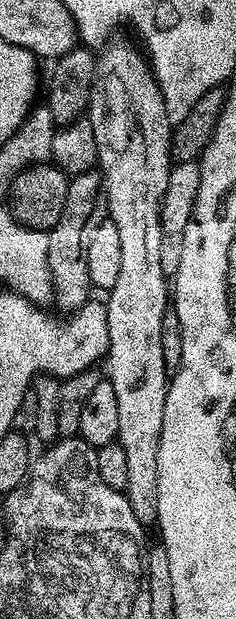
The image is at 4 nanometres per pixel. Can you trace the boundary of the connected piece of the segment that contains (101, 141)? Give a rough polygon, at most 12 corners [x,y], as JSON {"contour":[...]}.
{"contour":[[100,50],[87,120],[121,265],[105,310],[124,495],[157,519],[159,263],[173,129],[146,54]]}

